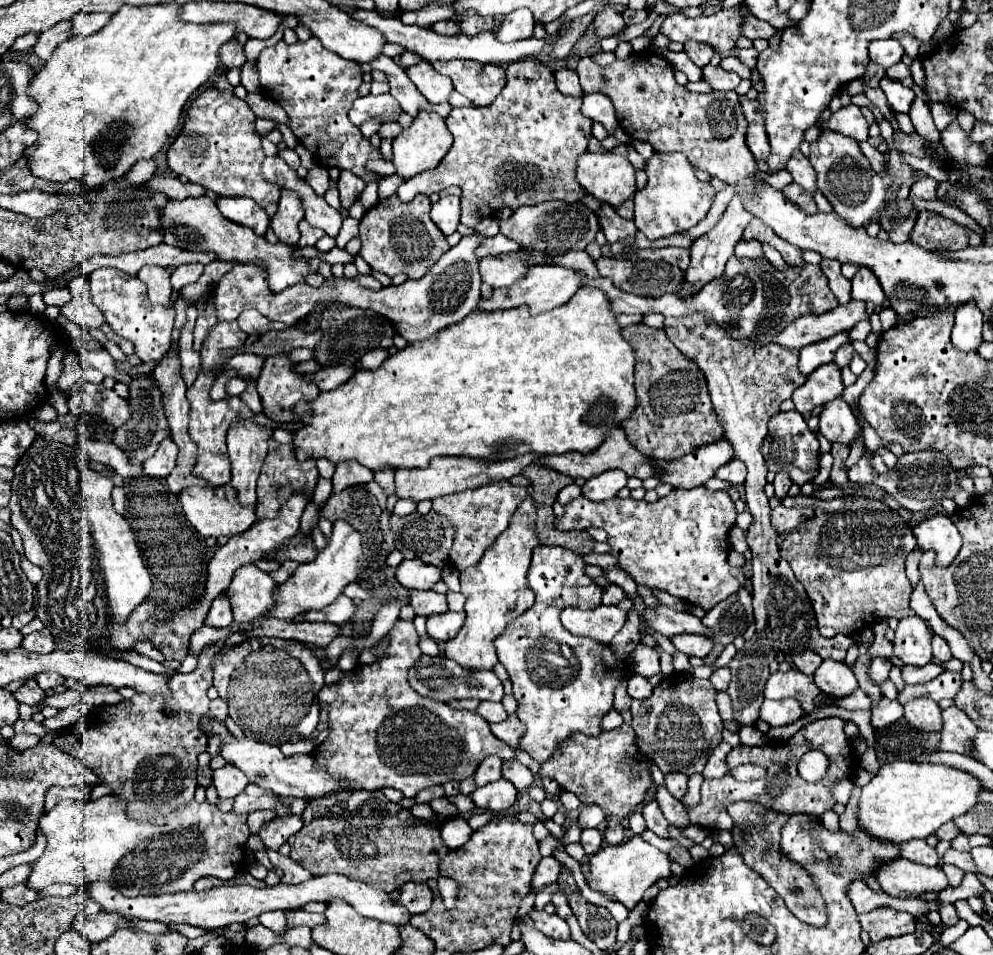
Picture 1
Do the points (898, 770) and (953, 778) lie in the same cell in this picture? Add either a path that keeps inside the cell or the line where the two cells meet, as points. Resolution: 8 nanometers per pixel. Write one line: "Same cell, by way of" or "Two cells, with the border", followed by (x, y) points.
Same cell, by way of (924, 777)

